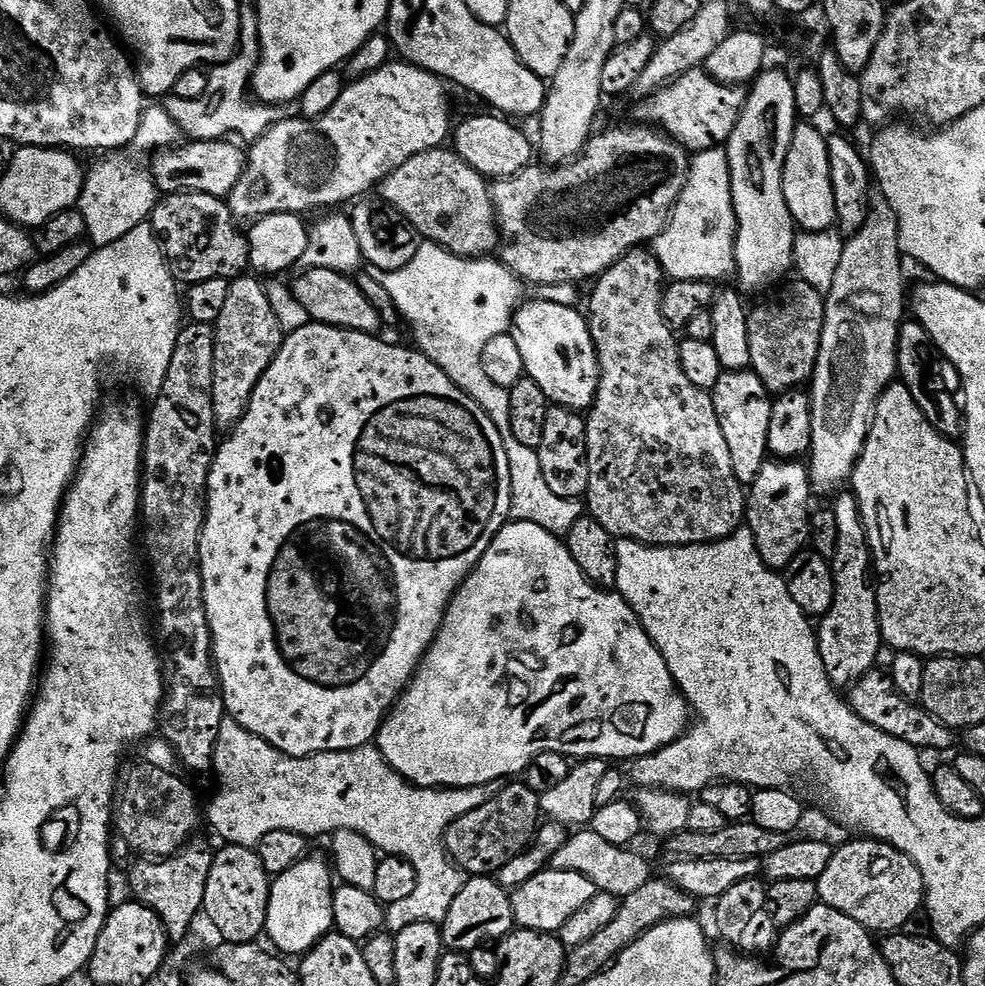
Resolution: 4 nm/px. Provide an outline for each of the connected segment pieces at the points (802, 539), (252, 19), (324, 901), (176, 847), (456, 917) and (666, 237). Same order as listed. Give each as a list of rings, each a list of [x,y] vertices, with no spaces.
[[[769,459],[746,492],[746,527],[754,534],[758,554],[768,568],[787,570],[790,562],[810,544],[814,503],[812,477],[803,463]]]
[[[244,2],[240,6],[240,47],[224,64],[215,65],[208,72],[206,94],[202,98],[183,100],[169,95],[166,100],[168,114],[175,127],[180,127],[188,138],[212,138],[217,134],[241,132],[248,142],[255,142],[265,136],[269,128],[278,122],[289,119],[287,107],[279,104],[264,104],[250,98],[253,87],[253,76],[260,62],[260,31],[258,30],[258,14],[255,3]]]
[[[312,859],[299,860],[297,864],[290,866],[290,870],[286,870],[286,874],[272,880],[270,906],[266,918],[266,936],[267,939],[272,939],[271,947],[288,958],[303,957],[334,928],[332,923],[334,872],[327,859]]]
[[[143,762],[130,768],[123,773],[122,791],[114,805],[115,831],[129,843],[133,853],[141,857],[173,856],[197,835],[200,820],[202,824],[202,804],[200,808],[195,790],[180,774],[158,770]]]
[[[473,876],[465,879],[462,890],[458,890],[458,898],[450,902],[450,910],[446,914],[440,933],[449,953],[472,954],[475,948],[480,948],[483,944],[491,945],[503,940],[516,927],[509,889],[503,888],[498,880],[491,876]]]
[[[727,147],[702,150],[691,157],[688,165],[688,181],[672,208],[672,217],[662,234],[654,241],[654,255],[669,281],[710,280],[720,282],[723,276],[736,272],[736,215],[732,197],[732,179]]]

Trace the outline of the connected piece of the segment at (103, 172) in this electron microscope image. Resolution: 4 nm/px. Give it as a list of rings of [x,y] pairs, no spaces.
[[[108,154],[86,172],[78,211],[86,222],[86,236],[93,245],[118,242],[134,230],[134,226],[145,223],[156,208],[158,189],[152,173],[128,154]]]

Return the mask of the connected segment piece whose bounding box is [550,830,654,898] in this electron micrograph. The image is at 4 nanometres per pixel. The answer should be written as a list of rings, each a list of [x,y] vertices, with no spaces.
[[[576,830],[567,837],[565,844],[551,858],[550,867],[554,870],[566,870],[590,878],[597,892],[614,894],[621,898],[635,894],[641,886],[646,886],[654,878],[654,872],[644,856],[631,852],[631,847],[611,844],[602,838],[602,834],[591,830]]]

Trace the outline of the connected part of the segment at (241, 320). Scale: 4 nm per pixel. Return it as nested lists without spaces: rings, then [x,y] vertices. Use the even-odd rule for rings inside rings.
[[[245,274],[231,281],[226,307],[222,314],[218,314],[214,325],[214,418],[224,430],[235,428],[244,417],[260,379],[284,345],[286,334],[278,326],[274,310],[270,310],[270,298],[266,298],[263,283],[255,278],[257,279],[255,275]]]

